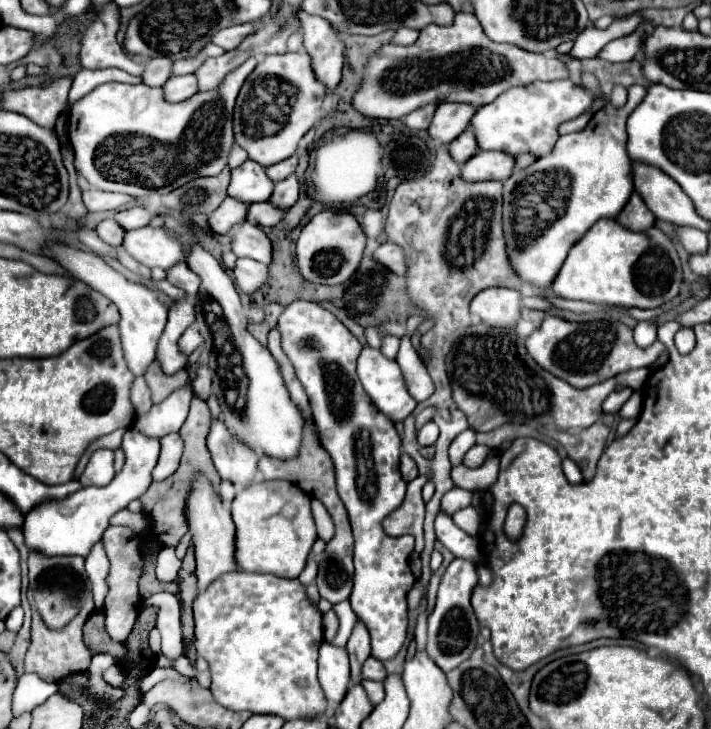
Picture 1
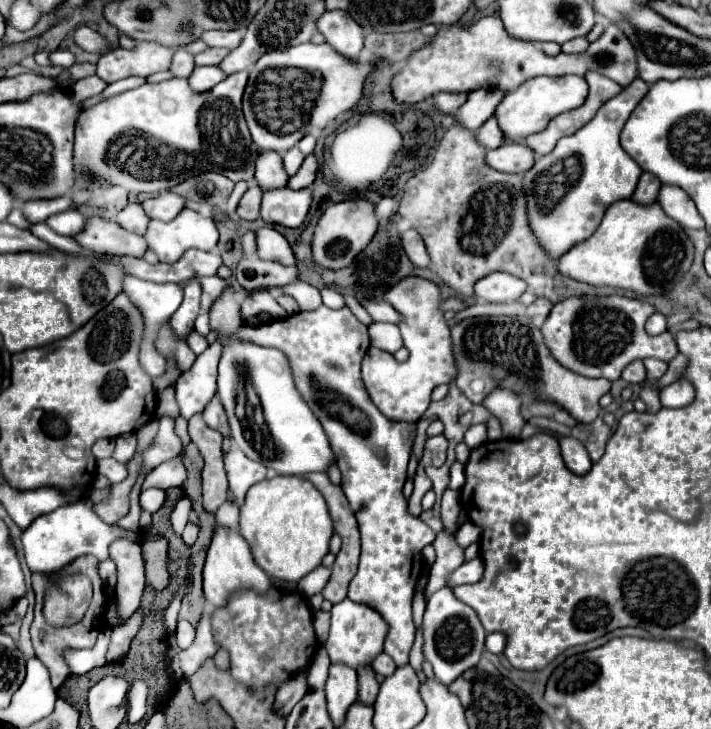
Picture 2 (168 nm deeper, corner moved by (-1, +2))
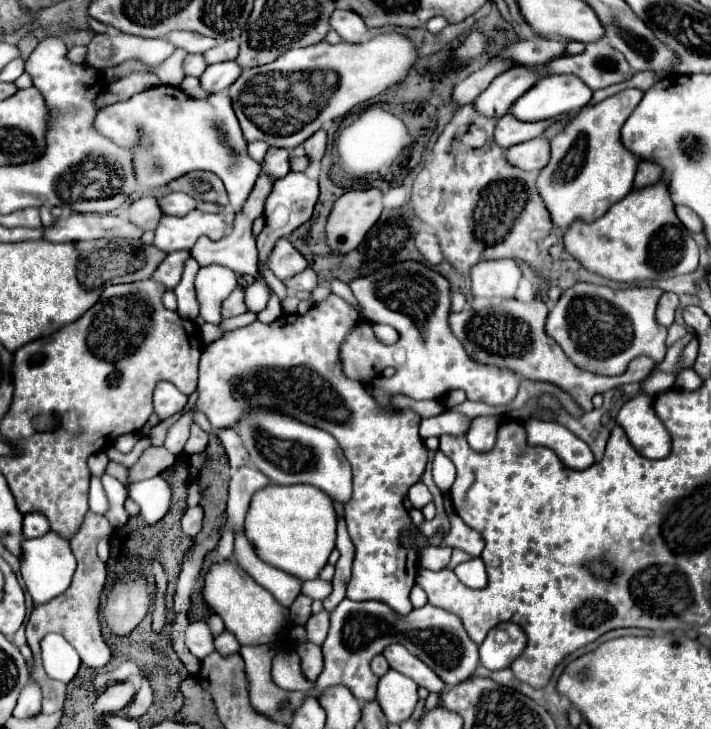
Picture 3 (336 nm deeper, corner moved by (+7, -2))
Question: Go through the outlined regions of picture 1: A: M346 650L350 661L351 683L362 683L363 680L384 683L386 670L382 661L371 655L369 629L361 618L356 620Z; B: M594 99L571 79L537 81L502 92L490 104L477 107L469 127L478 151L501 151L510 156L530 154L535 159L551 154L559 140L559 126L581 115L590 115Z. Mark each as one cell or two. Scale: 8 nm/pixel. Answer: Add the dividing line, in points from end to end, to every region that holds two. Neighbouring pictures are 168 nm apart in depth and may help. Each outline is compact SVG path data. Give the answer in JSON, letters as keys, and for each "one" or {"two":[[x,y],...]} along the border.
{"A":{"two":[[370,654],[361,664],[362,680]]},"B":"one"}

